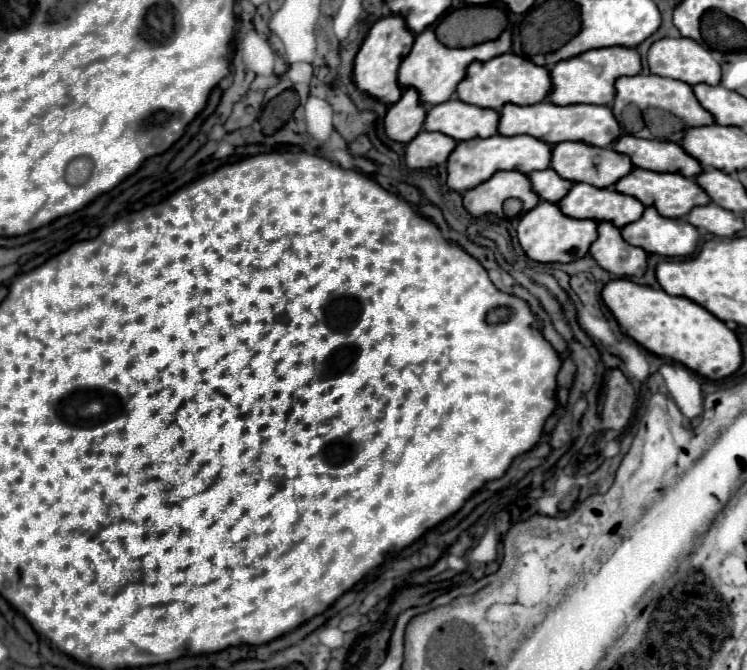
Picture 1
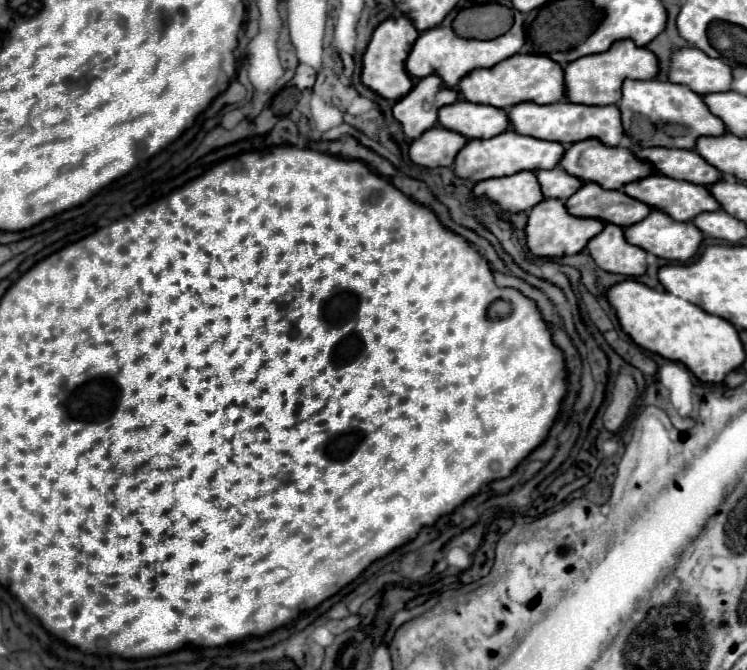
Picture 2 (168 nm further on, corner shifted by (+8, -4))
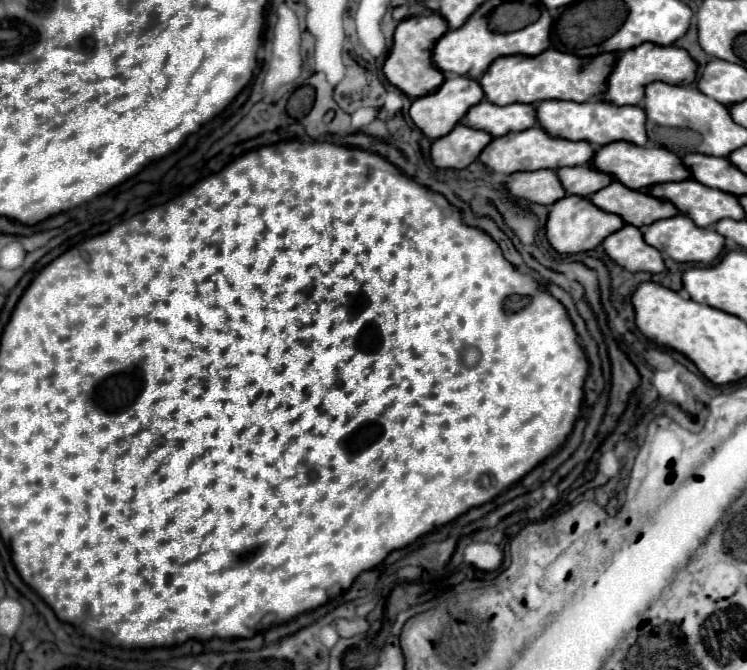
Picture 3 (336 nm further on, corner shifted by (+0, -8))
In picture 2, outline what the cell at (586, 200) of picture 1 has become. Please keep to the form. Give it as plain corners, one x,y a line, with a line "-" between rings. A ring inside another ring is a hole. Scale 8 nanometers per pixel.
583,184
567,202
569,214
579,218
597,218
605,224
617,224
621,228
641,222
651,208
621,190
603,190
599,184

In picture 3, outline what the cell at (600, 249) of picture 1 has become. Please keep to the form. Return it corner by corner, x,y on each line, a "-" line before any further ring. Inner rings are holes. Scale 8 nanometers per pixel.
627,224
603,240
605,252
623,268
631,272
663,272
665,262
657,248
643,240
639,228

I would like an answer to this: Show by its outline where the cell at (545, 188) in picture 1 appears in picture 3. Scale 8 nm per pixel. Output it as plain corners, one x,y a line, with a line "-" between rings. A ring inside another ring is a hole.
589,164
585,168
583,166
559,168
557,174
559,174
559,180
561,180
565,192
577,194
577,196
591,196
613,182
611,174
601,172
597,168
591,168

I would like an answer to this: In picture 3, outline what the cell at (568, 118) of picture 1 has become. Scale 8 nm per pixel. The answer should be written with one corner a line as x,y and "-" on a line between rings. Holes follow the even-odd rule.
545,100
537,104
537,120
541,128
555,138
587,140
595,146
605,146
619,140
625,140
637,146
647,144
645,110
641,106
617,106
607,100
591,100
583,104
567,102
567,100

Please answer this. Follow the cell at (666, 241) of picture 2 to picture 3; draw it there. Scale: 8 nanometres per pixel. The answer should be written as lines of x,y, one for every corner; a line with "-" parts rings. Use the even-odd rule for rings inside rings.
677,214
673,218
667,218
667,220
657,220
649,226
643,228
643,236
645,236
645,242
651,244
653,248
657,248
659,252
671,256
673,260
677,262
703,262
703,264
711,264
723,250
723,244
725,244
725,238
711,230
711,228
699,228
693,224
693,220
685,214

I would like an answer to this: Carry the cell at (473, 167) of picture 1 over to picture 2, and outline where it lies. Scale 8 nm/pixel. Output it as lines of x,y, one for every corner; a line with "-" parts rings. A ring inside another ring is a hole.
505,130
499,136
487,138
487,140
467,140
467,144
459,150
455,158
455,176
481,182
489,178
501,178
501,176
511,176
521,170
551,170
557,166
565,152
565,146
559,142
547,142
547,140
537,140
531,136
521,136
515,134
513,130

